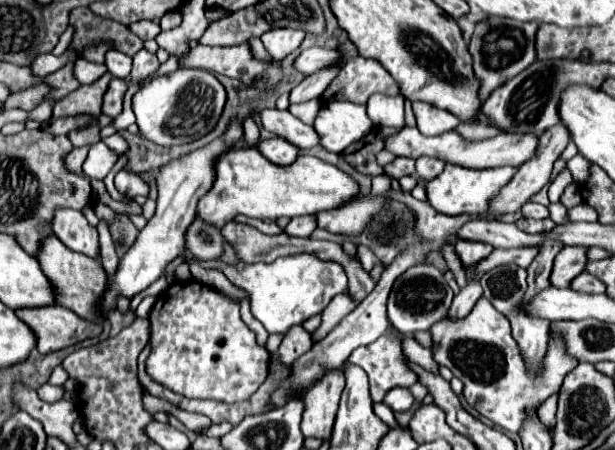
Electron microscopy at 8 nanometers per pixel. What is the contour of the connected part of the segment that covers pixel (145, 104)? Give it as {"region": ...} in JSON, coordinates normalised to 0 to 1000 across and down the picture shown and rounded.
{"region":[[[289,151],[231,191],[215,213],[215,244],[221,253],[221,276],[231,307],[257,324],[280,324],[312,316],[338,298],[351,280],[364,227],[367,227],[364,191],[351,178],[348,164],[335,156],[328,160],[312,151]]]}

